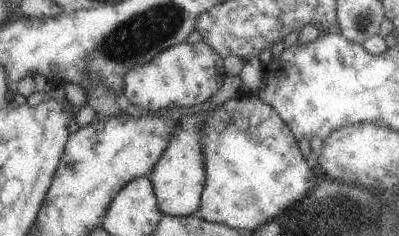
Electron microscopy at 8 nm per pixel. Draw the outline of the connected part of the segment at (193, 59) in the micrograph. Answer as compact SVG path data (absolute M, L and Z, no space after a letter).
M185 40L166 48L149 62L131 68L124 76L123 95L131 104L151 113L165 108L199 106L219 92L225 75L223 67L222 56L208 44L203 41L187 43Z

